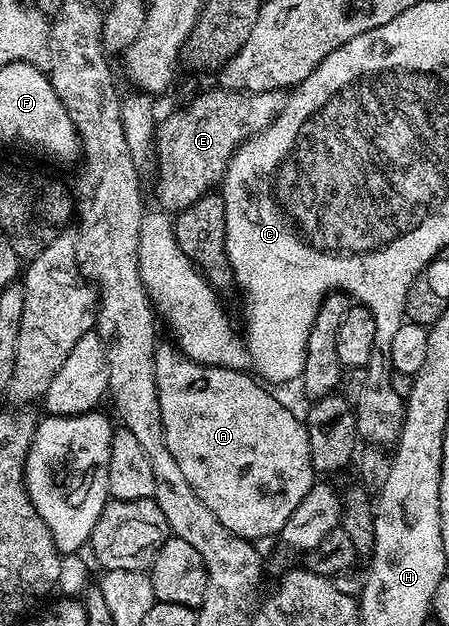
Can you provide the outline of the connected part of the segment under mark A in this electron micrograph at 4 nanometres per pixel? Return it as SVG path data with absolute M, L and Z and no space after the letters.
M159 345L155 349L154 371L158 377L158 399L162 409L162 423L166 426L166 443L168 452L172 452L172 460L176 460L176 464L180 466L180 472L184 472L184 480L188 480L192 492L196 492L196 496L206 505L208 512L212 512L212 516L216 516L216 520L220 520L220 524L224 524L224 528L228 528L228 532L232 532L237 538L247 540L259 540L258 538L266 538L269 534L281 535L288 516L292 516L292 512L296 512L296 504L300 504L300 500L304 500L304 496L316 481L316 471L314 465L310 463L308 432L303 419L299 415L297 418L288 407L282 406L281 400L273 398L265 390L267 387L261 381L251 377L249 373L230 370L227 366L205 366L199 362L193 362L191 358L183 355L177 345L169 345Z

